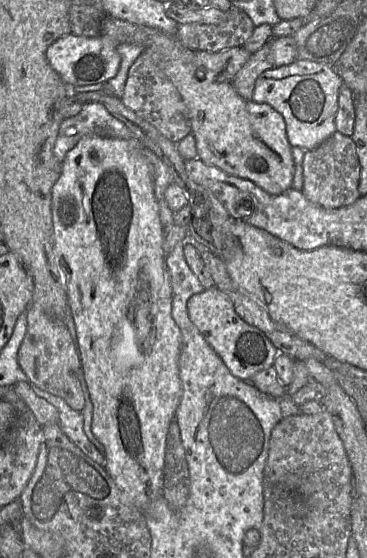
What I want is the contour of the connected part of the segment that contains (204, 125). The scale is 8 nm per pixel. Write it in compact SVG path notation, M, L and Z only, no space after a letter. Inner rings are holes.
M111 16L102 20L100 35L117 43L142 44L160 54L160 68L175 85L188 109L198 159L230 176L249 180L270 195L279 195L291 188L294 176L292 147L279 112L268 104L243 99L232 81L218 83L198 79L195 51L183 46L175 35Z

